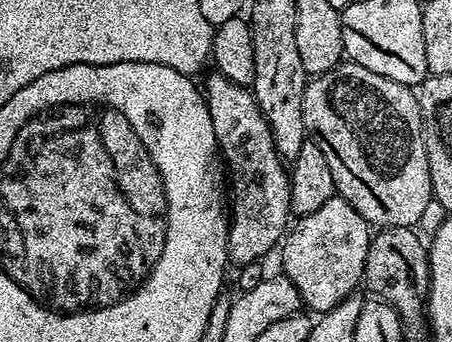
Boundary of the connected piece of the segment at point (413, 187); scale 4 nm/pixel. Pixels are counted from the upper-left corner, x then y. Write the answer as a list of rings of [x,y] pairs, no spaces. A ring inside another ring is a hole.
[[[343,61],[331,71],[326,71],[322,75],[315,75],[307,82],[304,89],[304,125],[306,134],[316,145],[320,145],[320,153],[324,153],[324,158],[328,160],[328,169],[332,169],[332,181],[335,192],[360,217],[364,217],[367,223],[375,228],[383,227],[414,227],[421,224],[424,217],[424,209],[428,206],[428,201],[433,196],[432,181],[428,173],[428,157],[426,156],[426,146],[422,136],[422,114],[418,108],[418,96],[411,88],[400,85],[396,81],[388,81],[388,77],[380,77],[380,73],[372,73],[372,69],[364,69],[364,65]]]

